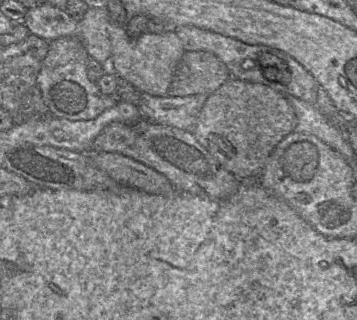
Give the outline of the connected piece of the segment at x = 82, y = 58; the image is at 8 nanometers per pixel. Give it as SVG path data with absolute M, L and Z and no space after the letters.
M77 36L49 41L48 53L37 76L37 84L52 116L71 121L87 121L95 119L118 103L116 96L102 94L96 83L89 80L88 60L89 55Z

